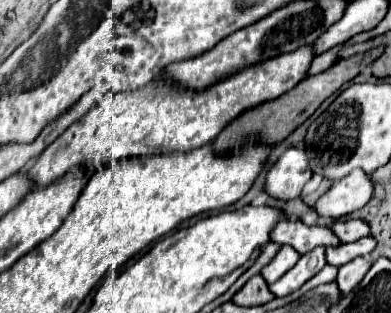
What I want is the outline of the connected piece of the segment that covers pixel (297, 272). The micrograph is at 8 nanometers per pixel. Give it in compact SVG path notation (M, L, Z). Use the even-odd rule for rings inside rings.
M318 247L318 249L312 249L310 253L302 255L300 261L286 273L282 275L276 283L270 285L272 293L276 297L286 297L290 295L292 291L300 289L310 277L314 277L322 267L326 265L326 249L324 247Z

